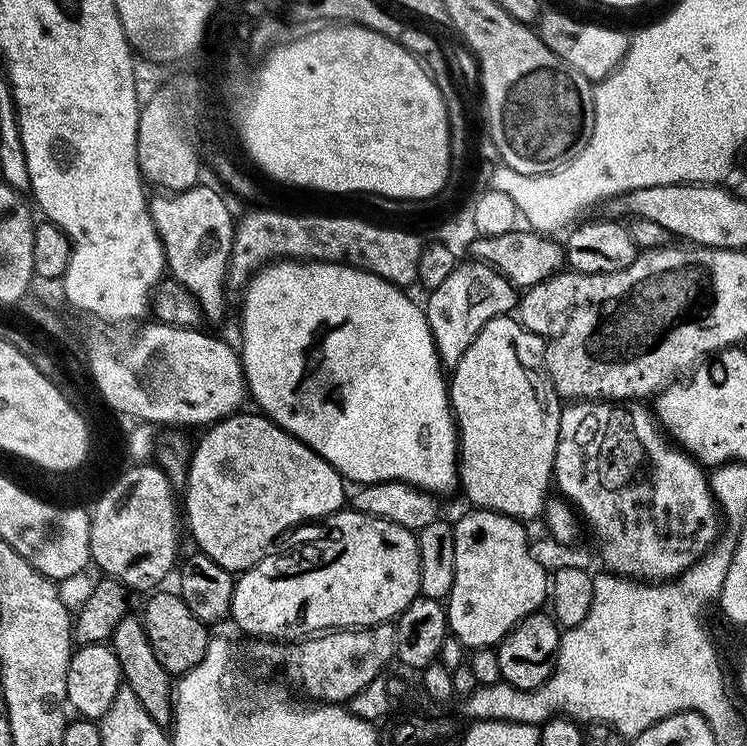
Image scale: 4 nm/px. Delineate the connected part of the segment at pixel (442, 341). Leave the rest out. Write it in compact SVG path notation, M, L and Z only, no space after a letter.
M475 258L469 259L469 261L469 264L457 263L456 269L450 274L450 278L446 278L446 282L442 282L442 286L431 289L427 293L426 315L428 325L436 343L436 353L440 356L441 365L448 370L456 368L458 362L462 362L462 354L466 354L466 346L470 346L470 342L474 342L478 330L482 330L482 326L486 326L486 322L490 322L490 318L507 316L518 304L517 289L513 288L512 283L497 268Z

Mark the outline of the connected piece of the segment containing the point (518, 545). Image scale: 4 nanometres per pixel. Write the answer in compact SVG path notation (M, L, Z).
M473 507L472 512L468 512L460 521L455 521L453 536L454 536L454 582L452 589L450 590L448 597L446 599L446 607L448 609L448 631L460 644L465 644L468 650L478 649L478 648L491 648L499 644L500 639L510 631L510 629L516 627L516 625L521 624L531 612L541 611L544 599L547 601L550 596L550 576L546 571L544 573L544 568L539 564L538 561L532 557L532 552L528 549L528 532L521 521L515 520L512 516L507 516L501 512L491 512L489 508L478 508Z

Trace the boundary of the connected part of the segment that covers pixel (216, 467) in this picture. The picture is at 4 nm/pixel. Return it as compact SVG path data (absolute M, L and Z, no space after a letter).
M263 414L227 416L209 427L196 448L191 449L188 462L188 481L182 489L182 516L186 528L192 531L203 555L214 558L218 566L239 574L253 568L262 557L269 555L272 543L287 528L303 520L320 520L341 511L346 504L346 481L340 471L322 458L297 436L280 428Z

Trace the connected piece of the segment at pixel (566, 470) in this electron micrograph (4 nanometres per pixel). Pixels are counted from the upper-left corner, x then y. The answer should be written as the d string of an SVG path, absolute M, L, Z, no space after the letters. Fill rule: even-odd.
M585 400L572 402L560 409L558 422L558 450L554 458L552 475L555 487L560 487L559 495L572 505L581 517L588 519L588 528L596 539L596 552L600 555L603 567L607 571L616 573L617 576L627 576L641 582L668 582L682 575L690 568L708 549L712 548L718 540L716 531L720 528L721 513L715 497L712 496L711 487L708 485L709 473L702 467L700 461L677 446L660 427L655 415L644 409L640 402L605 402L602 400Z

